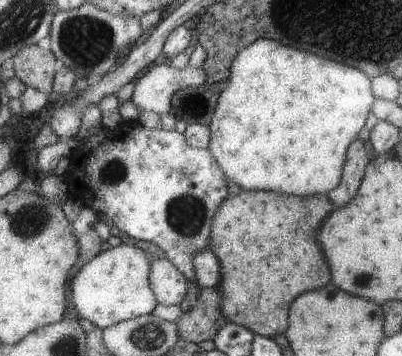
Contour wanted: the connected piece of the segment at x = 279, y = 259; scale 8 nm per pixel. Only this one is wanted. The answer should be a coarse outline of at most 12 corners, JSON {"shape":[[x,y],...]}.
{"shape":[[242,189],[213,219],[229,322],[275,338],[331,282],[329,196]]}

